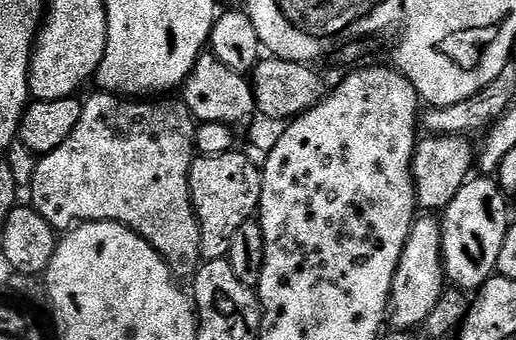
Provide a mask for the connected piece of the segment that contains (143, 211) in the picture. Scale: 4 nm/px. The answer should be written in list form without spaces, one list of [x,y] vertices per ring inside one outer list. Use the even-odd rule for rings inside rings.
[[[96,93],[89,100],[83,103],[82,116],[79,123],[75,125],[74,131],[69,139],[63,141],[53,152],[47,152],[36,161],[37,168],[33,171],[33,200],[31,206],[42,215],[43,220],[50,223],[57,233],[64,233],[74,226],[75,221],[81,223],[122,223],[146,239],[149,244],[156,249],[165,259],[165,264],[173,270],[174,276],[192,276],[202,262],[201,250],[199,249],[199,221],[193,211],[193,203],[189,199],[189,170],[195,158],[195,148],[193,146],[193,132],[195,130],[195,120],[187,105],[180,98],[173,97],[126,97],[124,95],[110,95],[108,93]]]

